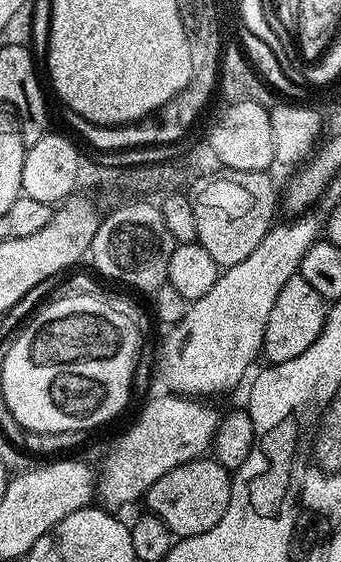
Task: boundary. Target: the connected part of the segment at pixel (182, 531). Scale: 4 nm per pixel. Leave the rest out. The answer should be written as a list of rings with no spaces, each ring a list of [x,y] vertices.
[[[199,458],[192,462],[184,462],[160,482],[156,482],[147,490],[144,497],[144,504],[147,504],[149,511],[157,516],[164,526],[175,537],[195,536],[204,534],[204,530],[212,530],[224,518],[230,501],[230,482],[232,476],[227,468],[220,466],[213,458]]]

